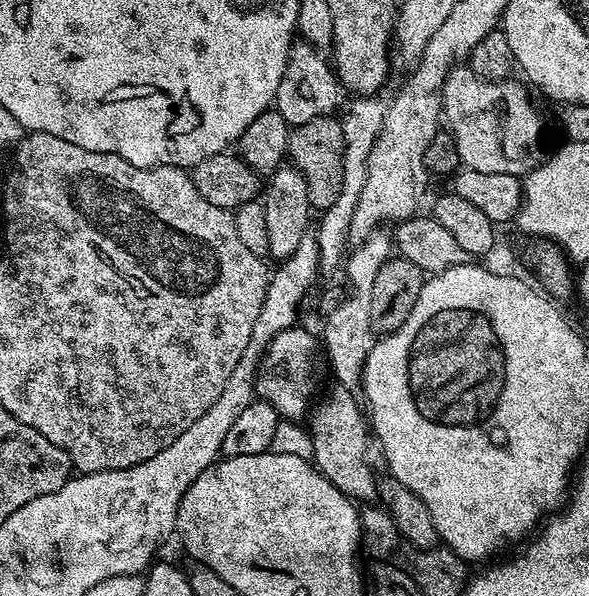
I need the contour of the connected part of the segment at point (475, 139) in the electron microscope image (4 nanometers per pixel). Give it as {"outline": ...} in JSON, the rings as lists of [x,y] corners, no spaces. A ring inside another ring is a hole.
{"outline":[[[457,64],[444,84],[443,120],[458,147],[465,169],[486,171],[490,175],[527,175],[541,160],[540,140],[544,121],[532,106],[532,97],[516,79],[488,81],[467,64]]]}

